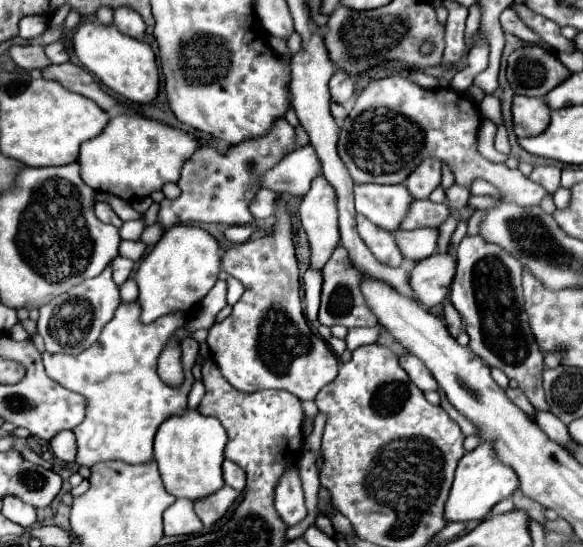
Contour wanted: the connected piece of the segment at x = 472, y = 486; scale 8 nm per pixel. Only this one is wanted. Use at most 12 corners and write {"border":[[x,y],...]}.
{"border":[[492,441],[458,461],[448,521],[484,519],[518,487]]}

